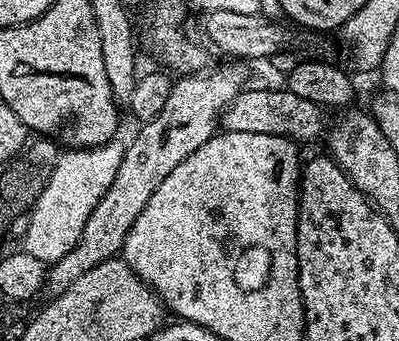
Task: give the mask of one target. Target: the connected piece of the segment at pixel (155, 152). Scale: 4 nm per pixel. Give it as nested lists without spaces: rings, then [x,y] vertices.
[[[229,65],[233,66],[221,66],[218,70],[206,68],[198,70],[196,74],[178,77],[171,88],[171,96],[167,96],[167,104],[163,112],[159,112],[159,116],[144,123],[140,127],[141,131],[133,139],[128,139],[123,160],[119,160],[119,172],[115,172],[115,180],[111,180],[111,188],[107,188],[103,200],[99,200],[95,212],[91,212],[91,216],[87,218],[83,236],[79,236],[77,246],[71,248],[71,252],[67,252],[63,260],[54,262],[48,267],[47,290],[50,290],[48,292],[50,295],[56,296],[67,292],[67,288],[71,288],[71,284],[75,284],[75,280],[79,280],[83,272],[91,272],[95,264],[103,264],[109,258],[120,255],[127,232],[131,230],[131,224],[135,224],[139,212],[147,208],[147,200],[151,200],[155,188],[159,188],[159,184],[163,184],[163,180],[167,180],[167,176],[171,176],[171,172],[175,172],[175,168],[179,168],[179,164],[183,164],[183,160],[187,160],[191,152],[203,148],[203,144],[207,144],[207,140],[211,140],[213,135],[218,133],[221,114],[231,104],[231,100],[235,100],[235,96],[239,96],[247,86],[244,72],[237,67],[240,65]]]

